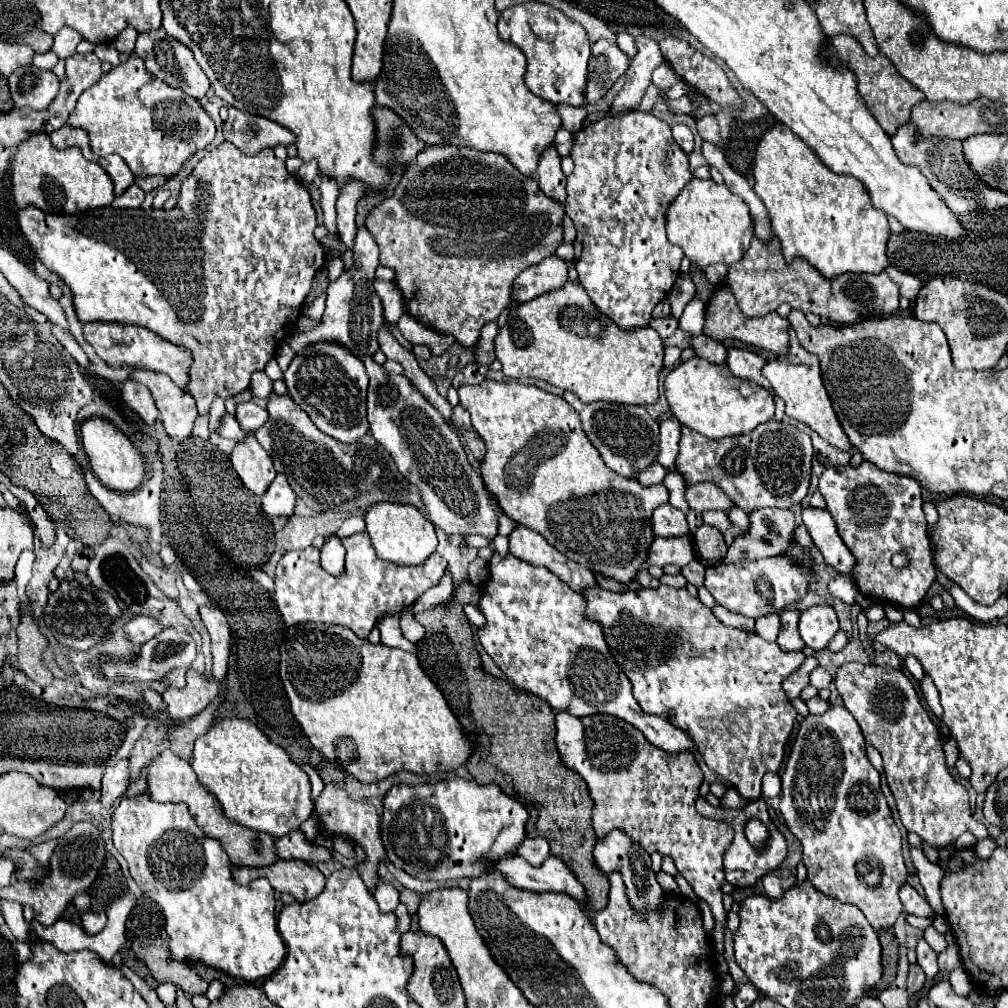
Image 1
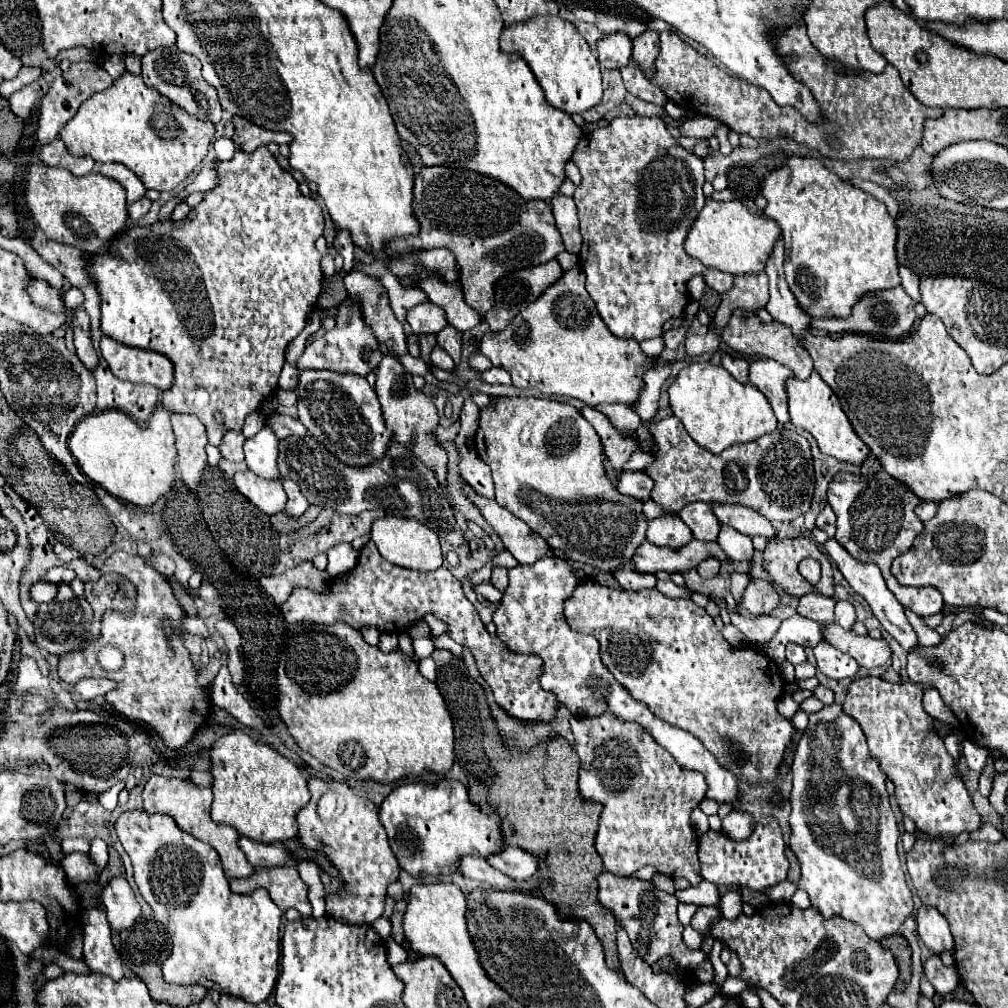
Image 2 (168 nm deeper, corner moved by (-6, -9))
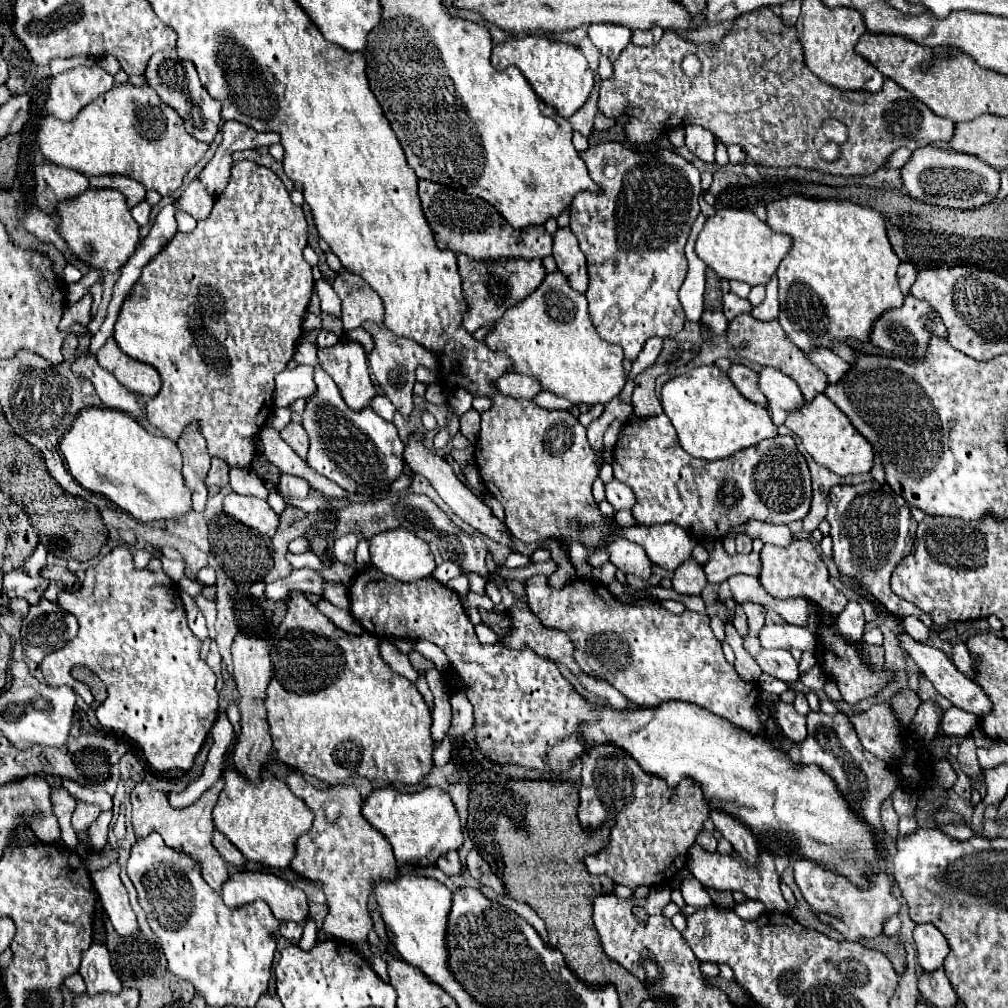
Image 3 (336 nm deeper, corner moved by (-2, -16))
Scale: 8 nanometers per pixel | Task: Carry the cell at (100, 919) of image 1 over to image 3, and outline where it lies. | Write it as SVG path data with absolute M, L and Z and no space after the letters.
M92 944L84 954L82 954L82 964L80 964L80 974L86 982L86 992L100 994L100 992L112 992L118 994L122 990L120 978L112 972L110 966L110 954L104 944Z

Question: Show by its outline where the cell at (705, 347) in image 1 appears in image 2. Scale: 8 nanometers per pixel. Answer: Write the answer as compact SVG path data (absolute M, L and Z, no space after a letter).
M720 353L720 365L740 383L748 383L748 361L738 355Z

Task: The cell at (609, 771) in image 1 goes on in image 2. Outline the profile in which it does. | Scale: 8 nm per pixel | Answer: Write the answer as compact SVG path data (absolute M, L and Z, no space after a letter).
M610 713L592 719L570 717L570 727L576 739L574 749L580 757L580 795L604 805L596 833L596 851L604 861L604 869L614 875L630 875L644 865L654 865L658 873L686 877L692 887L698 887L704 877L700 875L698 835L690 821L690 813L706 795L706 779L702 773L680 767L640 725L622 723Z

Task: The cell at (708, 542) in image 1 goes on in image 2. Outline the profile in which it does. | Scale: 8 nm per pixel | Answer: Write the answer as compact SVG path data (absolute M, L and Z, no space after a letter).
M708 557L708 559L704 559L704 561L696 567L696 571L698 571L704 579L710 579L710 577L718 575L720 565L722 565L722 563L718 563L718 559L716 559L716 557Z

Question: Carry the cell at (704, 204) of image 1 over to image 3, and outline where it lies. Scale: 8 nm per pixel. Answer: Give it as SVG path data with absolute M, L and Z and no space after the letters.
M722 208L716 216L708 218L702 232L698 234L696 254L704 260L708 268L712 268L720 278L740 280L750 286L768 284L776 274L778 264L788 254L792 238L788 234L778 234L768 224L758 220L752 210L734 210Z

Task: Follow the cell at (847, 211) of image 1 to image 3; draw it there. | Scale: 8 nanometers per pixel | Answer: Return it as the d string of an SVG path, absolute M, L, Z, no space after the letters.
M792 196L778 202L770 202L768 210L768 226L774 232L782 232L792 236L792 248L788 256L778 266L778 300L780 300L780 316L778 322L786 336L806 354L816 348L832 348L834 342L842 342L846 338L854 338L858 342L868 342L874 320L890 310L900 308L904 304L904 294L898 286L896 268L900 258L894 254L888 236L884 218L872 210L862 208L852 202L836 202L836 200L812 200L804 196Z

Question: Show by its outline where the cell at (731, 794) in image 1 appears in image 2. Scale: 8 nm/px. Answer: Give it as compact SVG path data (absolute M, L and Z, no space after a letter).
M734 809L732 813L728 813L722 819L722 829L728 837L742 841L746 837L750 837L750 833L754 831L754 821L752 821L752 813L746 813L742 809Z

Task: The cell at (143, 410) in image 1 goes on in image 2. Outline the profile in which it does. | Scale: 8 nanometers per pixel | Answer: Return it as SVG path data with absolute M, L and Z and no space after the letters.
M162 403L154 407L146 429L118 411L104 411L84 417L70 435L68 449L72 451L80 469L94 483L102 485L114 497L138 507L150 507L178 479L174 433L168 411L162 409Z

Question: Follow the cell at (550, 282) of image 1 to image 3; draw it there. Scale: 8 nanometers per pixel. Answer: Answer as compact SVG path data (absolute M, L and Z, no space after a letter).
M458 254L458 270L468 302L468 312L464 316L464 328L468 332L478 330L486 322L498 322L506 308L532 294L546 276L540 260L474 260L466 254Z

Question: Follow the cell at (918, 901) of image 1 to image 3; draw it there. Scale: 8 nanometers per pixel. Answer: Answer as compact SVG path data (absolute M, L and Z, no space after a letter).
M918 924L914 928L914 944L918 950L918 964L924 972L934 972L942 968L950 948L946 938L934 924Z

